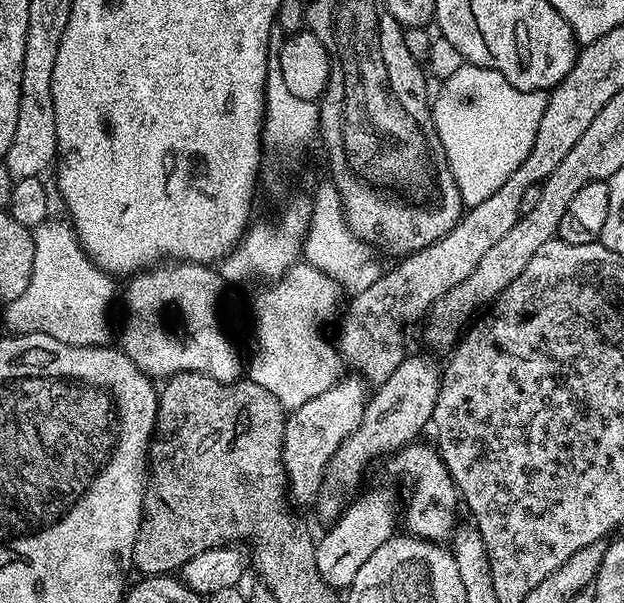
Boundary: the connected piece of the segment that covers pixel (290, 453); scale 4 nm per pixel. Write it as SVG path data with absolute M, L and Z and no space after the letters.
M338 379L323 394L303 402L286 415L283 430L283 466L287 477L287 492L292 503L312 505L321 492L329 460L339 446L357 429L365 405L371 395L366 381Z

